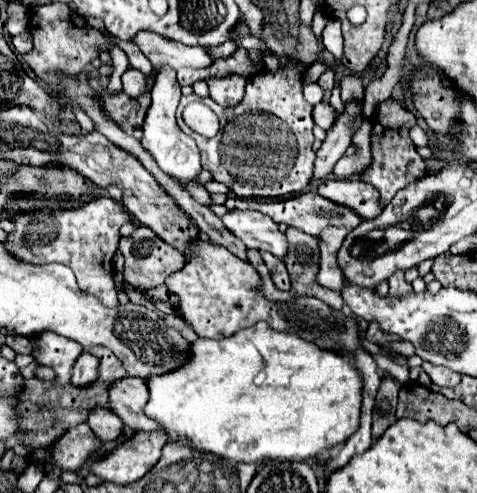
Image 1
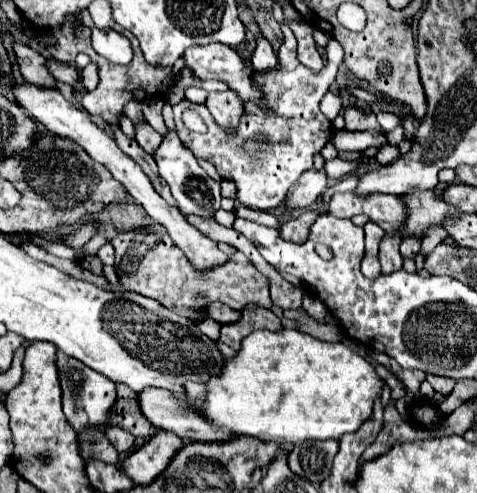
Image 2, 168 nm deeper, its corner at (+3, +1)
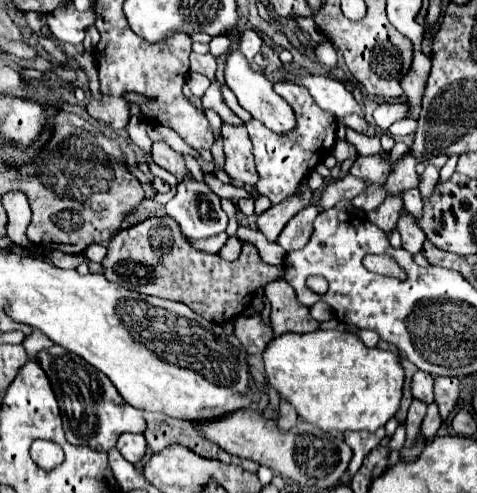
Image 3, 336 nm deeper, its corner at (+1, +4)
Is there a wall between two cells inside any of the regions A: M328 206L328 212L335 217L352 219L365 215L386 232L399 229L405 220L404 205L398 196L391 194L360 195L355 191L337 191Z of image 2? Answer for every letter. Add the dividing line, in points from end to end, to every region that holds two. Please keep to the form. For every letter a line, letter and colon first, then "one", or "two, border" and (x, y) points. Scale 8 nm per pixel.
A: one

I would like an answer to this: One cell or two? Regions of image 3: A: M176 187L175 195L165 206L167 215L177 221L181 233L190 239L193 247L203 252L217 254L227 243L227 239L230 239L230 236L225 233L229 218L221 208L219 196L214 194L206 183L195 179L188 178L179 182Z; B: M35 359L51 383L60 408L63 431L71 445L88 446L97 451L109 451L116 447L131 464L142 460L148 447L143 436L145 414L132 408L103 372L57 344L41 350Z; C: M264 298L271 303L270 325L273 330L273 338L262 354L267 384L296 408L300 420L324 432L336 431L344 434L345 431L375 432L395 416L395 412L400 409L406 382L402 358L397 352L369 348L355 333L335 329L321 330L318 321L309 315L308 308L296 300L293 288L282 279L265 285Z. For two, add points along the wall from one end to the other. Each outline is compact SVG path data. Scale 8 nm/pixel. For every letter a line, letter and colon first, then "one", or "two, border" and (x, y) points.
A: two, border (224, 232), (203, 239), (190, 240)
B: two, border (142, 434), (124, 432), (117, 439), (116, 446)
C: two, border (318, 329), (304, 333), (287, 332), (273, 338)

